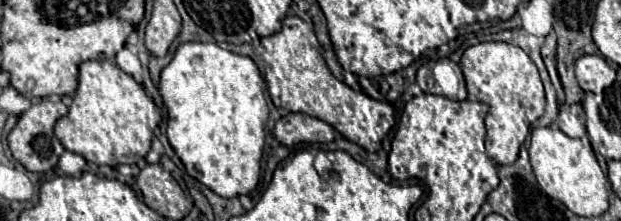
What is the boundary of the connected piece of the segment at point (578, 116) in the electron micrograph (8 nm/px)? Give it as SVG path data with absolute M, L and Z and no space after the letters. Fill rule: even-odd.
M576 104L574 108L566 108L560 112L560 120L558 126L564 134L572 136L572 138L584 138L586 136L586 126L584 126L584 110L580 104Z

